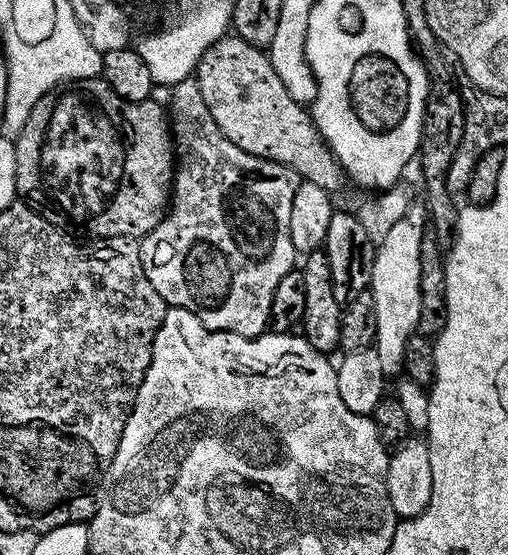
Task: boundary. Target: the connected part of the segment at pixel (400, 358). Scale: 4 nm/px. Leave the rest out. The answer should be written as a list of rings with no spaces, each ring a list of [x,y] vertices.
[[[412,205],[395,225],[386,229],[386,236],[376,244],[377,256],[373,266],[371,290],[375,297],[377,317],[377,341],[375,349],[386,377],[400,376],[409,339],[421,322],[421,298],[419,297],[419,253],[427,230],[427,211],[424,206]]]

